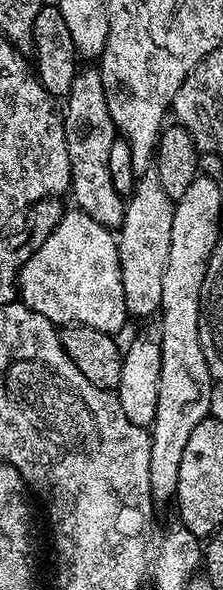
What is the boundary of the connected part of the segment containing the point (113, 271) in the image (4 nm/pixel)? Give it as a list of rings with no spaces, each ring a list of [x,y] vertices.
[[[71,211],[61,215],[56,229],[25,262],[18,277],[19,299],[57,326],[67,322],[109,334],[119,333],[119,328],[130,320],[130,313],[124,301],[117,237],[94,222],[90,214]]]

